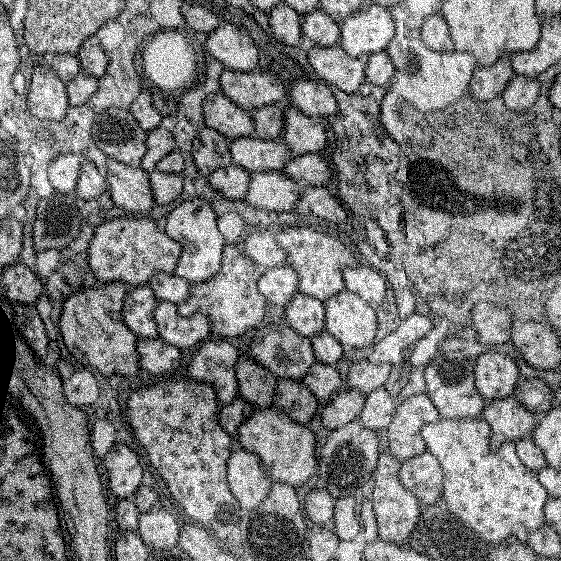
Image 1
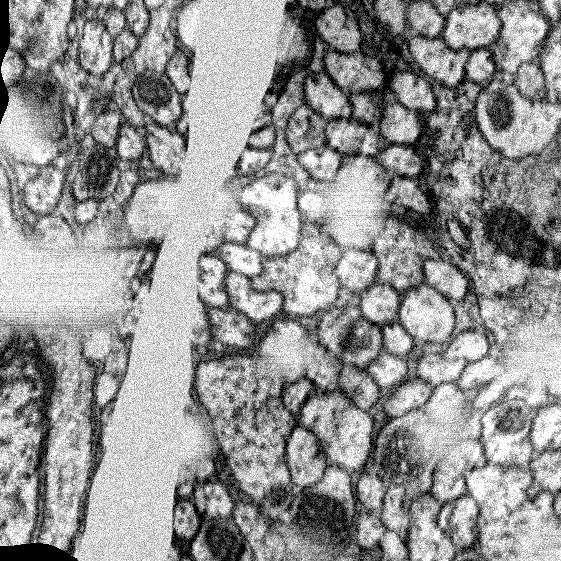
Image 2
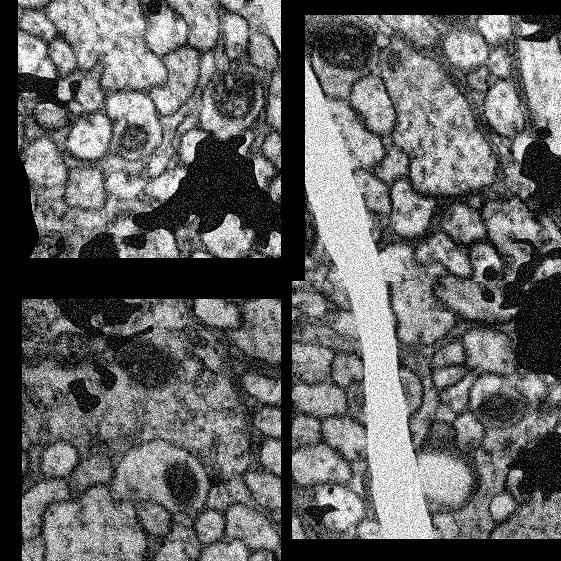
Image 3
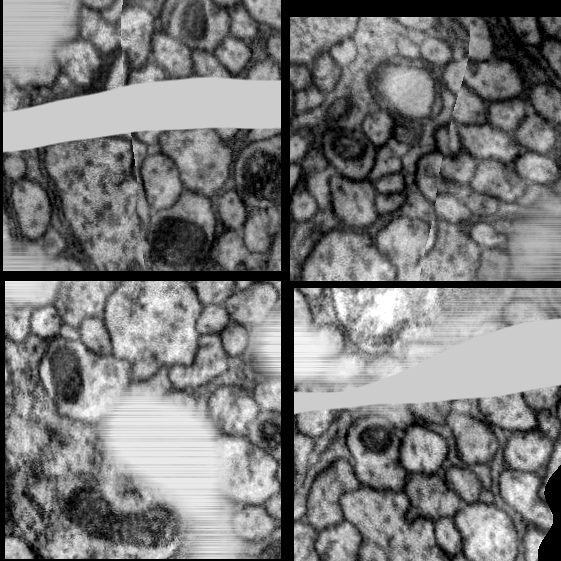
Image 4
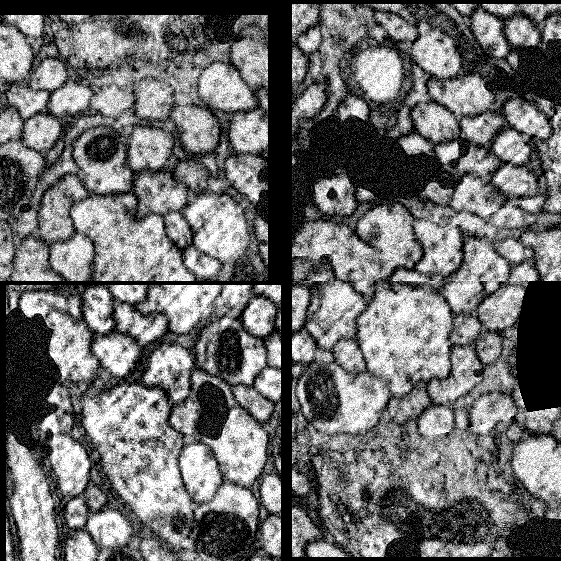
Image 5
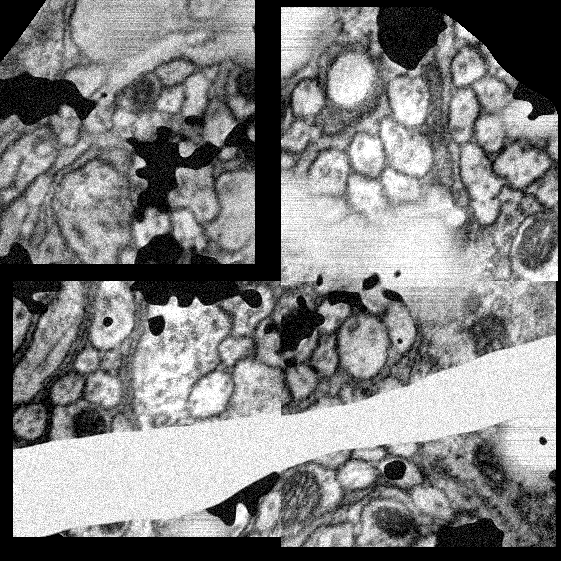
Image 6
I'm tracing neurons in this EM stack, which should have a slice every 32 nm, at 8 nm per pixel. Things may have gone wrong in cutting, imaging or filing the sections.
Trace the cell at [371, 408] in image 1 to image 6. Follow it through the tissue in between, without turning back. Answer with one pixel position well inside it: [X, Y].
[356, 474]

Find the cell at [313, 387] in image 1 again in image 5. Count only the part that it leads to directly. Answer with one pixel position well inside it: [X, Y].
[272, 383]

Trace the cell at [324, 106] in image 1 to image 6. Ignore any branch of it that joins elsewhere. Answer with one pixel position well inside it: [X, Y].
[485, 206]

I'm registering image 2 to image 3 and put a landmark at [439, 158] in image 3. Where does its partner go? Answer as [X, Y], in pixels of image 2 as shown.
[252, 395]

